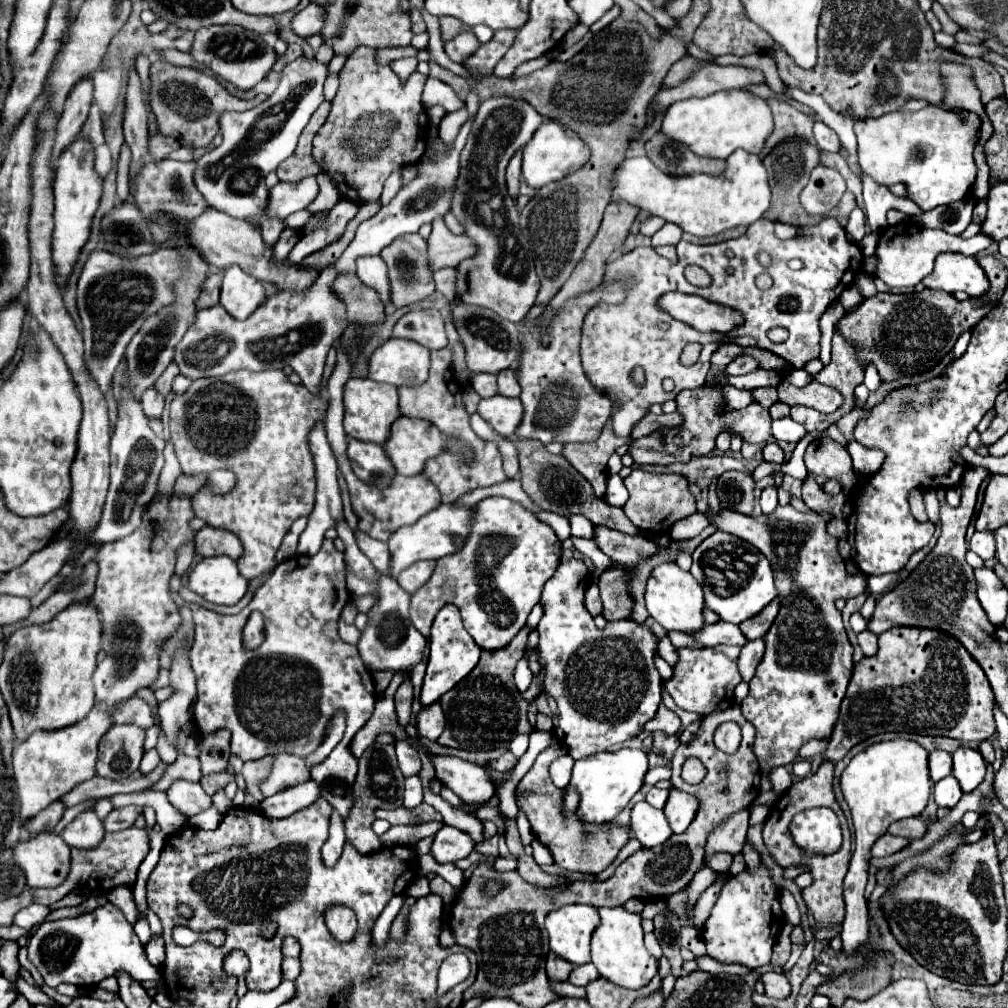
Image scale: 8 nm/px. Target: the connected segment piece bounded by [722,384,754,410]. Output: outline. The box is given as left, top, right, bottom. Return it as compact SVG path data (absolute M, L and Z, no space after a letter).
M724 384L722 390L726 392L726 410L730 410L730 408L744 408L744 406L754 402L752 394L746 392L746 390L736 390L736 388L726 386L726 384Z

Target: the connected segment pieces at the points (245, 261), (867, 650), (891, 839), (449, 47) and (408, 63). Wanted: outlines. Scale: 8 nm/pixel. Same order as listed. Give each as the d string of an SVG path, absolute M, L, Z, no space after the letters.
M214 208L206 210L200 218L192 220L188 224L188 240L192 240L194 248L202 252L202 256L206 258L208 264L222 268L222 270L236 264L246 274L250 274L262 282L268 282L268 284L276 286L278 290L304 292L320 276L320 268L312 268L306 264L294 264L288 260L274 260L272 248L266 248L266 244L262 242L262 234L260 234L258 226L250 224L248 220L232 218L224 212L216 212Z
M864 630L858 634L858 642L860 642L866 656L874 656L878 652L878 636L876 634Z
M886 834L882 838L876 840L876 844L872 846L872 856L876 858L882 858L882 856L890 856L902 848L906 848L910 842L906 838L896 838L892 834Z
M462 26L460 34L458 34L454 40L450 40L444 48L446 48L446 54L450 56L450 60L462 64L466 58L470 58L472 54L476 54L476 50L480 48L480 42L478 42L478 38L474 36L472 28Z
M402 58L402 60L394 60L392 62L392 70L402 78L406 80L418 66L418 58Z

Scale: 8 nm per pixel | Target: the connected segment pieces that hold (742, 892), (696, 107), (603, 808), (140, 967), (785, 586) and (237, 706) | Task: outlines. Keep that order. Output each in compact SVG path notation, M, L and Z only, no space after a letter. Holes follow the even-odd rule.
M760 862L758 870L744 870L730 876L718 900L702 928L702 940L706 944L708 956L722 964L744 964L748 968L760 968L770 964L772 946L786 924L780 908L780 888L774 884L770 870Z
M722 90L706 98L680 100L668 108L662 120L662 132L668 138L684 142L698 156L712 158L728 158L738 148L760 154L772 130L774 120L768 102L746 90Z
M622 748L618 752L598 752L598 754L592 754L588 758L582 758L582 760L574 762L572 780L570 780L568 788L566 788L566 792L570 788L576 788L580 792L580 806L578 806L580 820L598 822L598 824L600 822L612 822L618 816L618 812L622 812L626 808L626 804L632 800L632 796L640 790L646 772L648 772L648 754L646 754L646 750Z
M104 904L92 912L80 914L76 918L66 918L66 920L56 920L56 922L44 922L36 928L34 936L28 942L28 958L30 962L40 970L44 984L56 988L62 982L74 984L74 986L96 986L104 978L118 976L120 972L128 974L136 982L146 982L146 980L158 980L160 970L150 964L146 958L146 952L134 932L134 926L124 918L124 914L114 906L114 904Z
M778 506L772 514L760 514L760 516L746 516L732 510L724 510L718 516L708 510L708 516L712 518L712 524L718 530L730 532L750 542L768 558L774 572L774 582L778 588L780 612L772 628L768 630L768 634L764 636L766 654L760 666L756 668L754 678L750 680L748 696L740 704L742 716L756 728L756 740L752 750L760 764L760 791L766 792L772 790L772 782L768 780L768 774L772 768L786 766L792 760L796 760L800 746L806 744L808 740L830 738L832 734L832 728L838 720L840 702L846 694L852 668L854 668L854 660L852 660L854 648L846 636L842 616L836 610L834 600L838 596L862 594L862 590L866 590L866 576L846 574L844 560L838 554L838 540L826 532L826 520L816 512L798 512L792 506Z
M326 538L326 540L322 542L322 548L320 548L318 554L314 554L314 556L288 558L288 560L280 562L280 564L276 566L276 572L272 572L272 576L256 590L252 602L250 602L240 614L236 614L236 616L222 616L222 614L216 614L216 612L212 612L212 610L208 610L208 608L204 608L204 606L192 602L190 606L192 606L192 612L194 612L196 642L194 642L192 650L190 650L190 664L192 664L192 670L194 670L194 674L196 674L196 686L198 686L198 700L196 700L196 704L194 704L196 732L198 732L200 736L204 736L204 734L216 732L216 730L220 730L220 728L230 730L230 732L232 732L230 752L236 754L236 756L240 756L244 762L246 762L246 760L258 760L258 758L264 758L264 756L274 756L274 754L278 754L278 752L288 752L288 754L296 754L296 756L300 756L300 758L306 758L306 756L310 756L310 754L320 746L320 740L322 740L322 734L324 734L324 730L326 730L326 726L328 726L328 720L330 720L338 710L342 710L342 712L348 712L348 740L342 740L342 742L336 746L336 752L330 754L330 766L314 766L314 768L310 770L310 776L312 776L312 780L316 780L318 784L322 784L322 780L326 780L326 778L330 778L330 776L334 776L334 778L338 778L338 780L344 780L344 782L348 780L348 784L352 784L352 780L356 778L356 772L358 772L358 758L354 758L354 754L350 752L350 742L352 742L352 738L356 736L356 732L358 732L358 730L368 722L368 718L372 716L374 704L376 704L376 690L374 690L372 672L370 672L370 670L364 666L364 662L360 660L358 648L352 646L352 644L342 642L340 636L338 636L340 612L342 612L342 608L344 608L350 600L352 600L352 596L350 596L350 592L348 592L348 588L346 588L346 560L344 560L344 554L338 552L336 546L334 546L334 542ZM254 610L262 612L262 616L264 616L264 642L262 642L258 648L250 650L250 648L245 648L242 644L242 631L251 612L254 612Z

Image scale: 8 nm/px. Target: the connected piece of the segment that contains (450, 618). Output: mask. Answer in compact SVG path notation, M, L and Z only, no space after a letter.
M446 604L440 608L436 614L436 620L432 624L432 636L430 636L430 654L428 654L428 666L426 666L426 676L424 676L424 686L420 692L420 704L422 706L432 706L440 700L442 694L446 694L450 688L454 688L464 676L472 672L472 668L478 664L480 658L480 648L478 644L468 636L466 628L462 626L460 612L456 606Z

